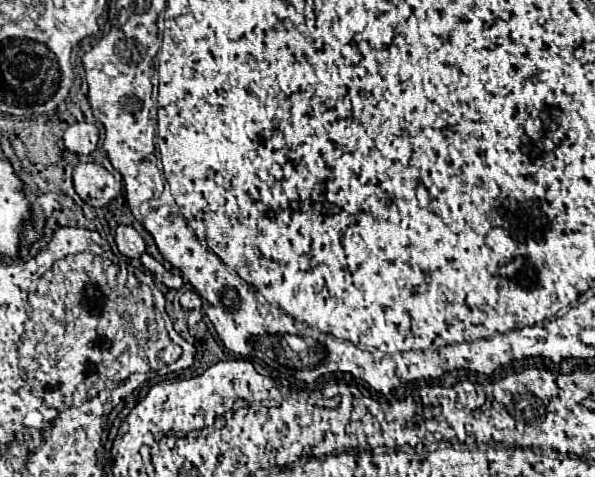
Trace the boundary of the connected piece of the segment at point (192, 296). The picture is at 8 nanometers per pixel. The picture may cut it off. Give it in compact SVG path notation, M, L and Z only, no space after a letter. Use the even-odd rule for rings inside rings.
M186 290L186 292L182 292L182 296L180 296L180 306L182 306L184 310L200 310L202 302L200 302L200 296L198 296L196 292Z

